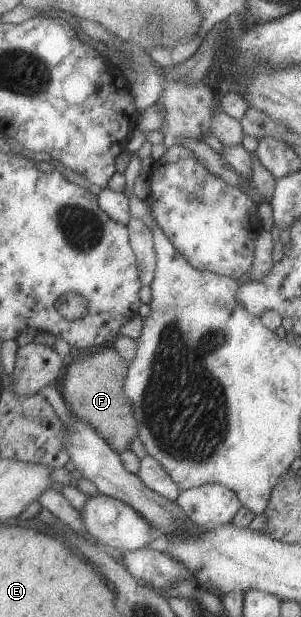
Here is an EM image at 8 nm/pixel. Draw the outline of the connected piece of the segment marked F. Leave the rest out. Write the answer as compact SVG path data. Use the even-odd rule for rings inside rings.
M104 346L99 353L73 362L67 368L62 385L62 397L72 414L90 423L119 453L128 450L136 436L139 438L135 406L125 393L130 366L131 361L127 361L114 346Z

